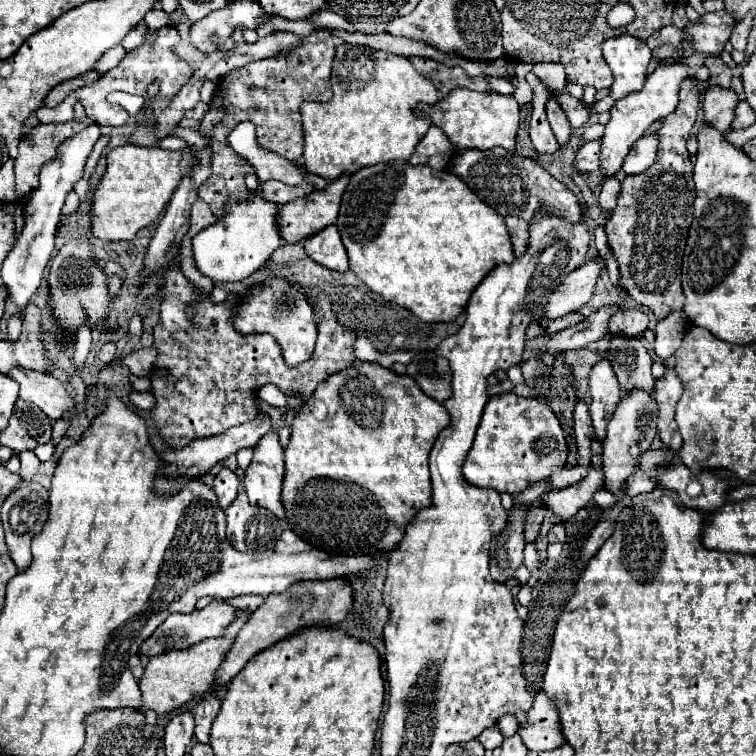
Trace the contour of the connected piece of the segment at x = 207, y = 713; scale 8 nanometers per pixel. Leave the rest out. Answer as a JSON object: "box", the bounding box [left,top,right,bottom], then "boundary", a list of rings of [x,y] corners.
{"box":[192,695,220,743],"boundary":[[[212,695],[202,699],[194,707],[192,711],[194,719],[196,719],[194,737],[196,737],[200,743],[208,743],[210,725],[212,725],[212,719],[216,717],[218,709],[220,709],[220,699],[216,699],[216,697]]]}

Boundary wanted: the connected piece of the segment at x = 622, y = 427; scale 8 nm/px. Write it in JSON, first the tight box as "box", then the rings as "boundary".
{"box":[604,389,658,493],"boundary":[[[630,389],[616,405],[604,439],[604,487],[612,493],[620,493],[624,481],[634,475],[634,465],[638,461],[638,453],[644,453],[654,437],[656,437],[656,419],[658,419],[658,403],[644,389]]]}

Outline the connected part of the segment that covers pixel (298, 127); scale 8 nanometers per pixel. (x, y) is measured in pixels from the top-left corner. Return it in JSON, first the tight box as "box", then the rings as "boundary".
{"box":[218,29,336,159],"boundary":[[[314,29],[310,35],[300,37],[300,43],[294,45],[286,55],[268,57],[262,61],[252,61],[240,69],[232,69],[218,81],[218,87],[228,87],[228,93],[222,95],[222,121],[264,121],[264,145],[266,149],[274,149],[274,153],[292,159],[302,155],[302,119],[300,119],[300,103],[304,101],[330,101],[332,87],[330,87],[330,71],[336,47],[332,41],[332,33],[326,29]]]}

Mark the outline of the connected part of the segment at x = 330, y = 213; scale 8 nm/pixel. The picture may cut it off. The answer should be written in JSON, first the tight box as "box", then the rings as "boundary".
{"box":[282,175,350,243],"boundary":[[[342,175],[334,181],[330,181],[326,185],[326,189],[314,189],[310,195],[282,205],[282,239],[284,239],[284,243],[296,243],[300,239],[306,239],[308,235],[318,233],[322,227],[336,223],[340,197],[348,185],[348,179],[350,179],[350,175]]]}

